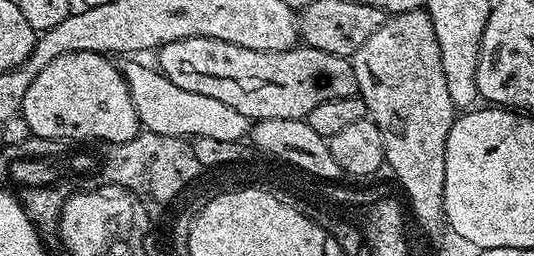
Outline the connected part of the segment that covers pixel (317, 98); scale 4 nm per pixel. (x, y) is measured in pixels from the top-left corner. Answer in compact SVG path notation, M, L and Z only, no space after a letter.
M188 37L163 45L157 52L157 66L168 77L168 81L172 81L172 85L180 85L180 89L188 89L192 93L204 93L204 97L216 97L216 101L224 101L224 105L240 109L240 113L244 113L251 121L272 117L305 119L316 105L320 105L320 101L358 94L354 65L347 56L324 53L305 45L295 45L288 51L257 51L232 45L228 41Z

